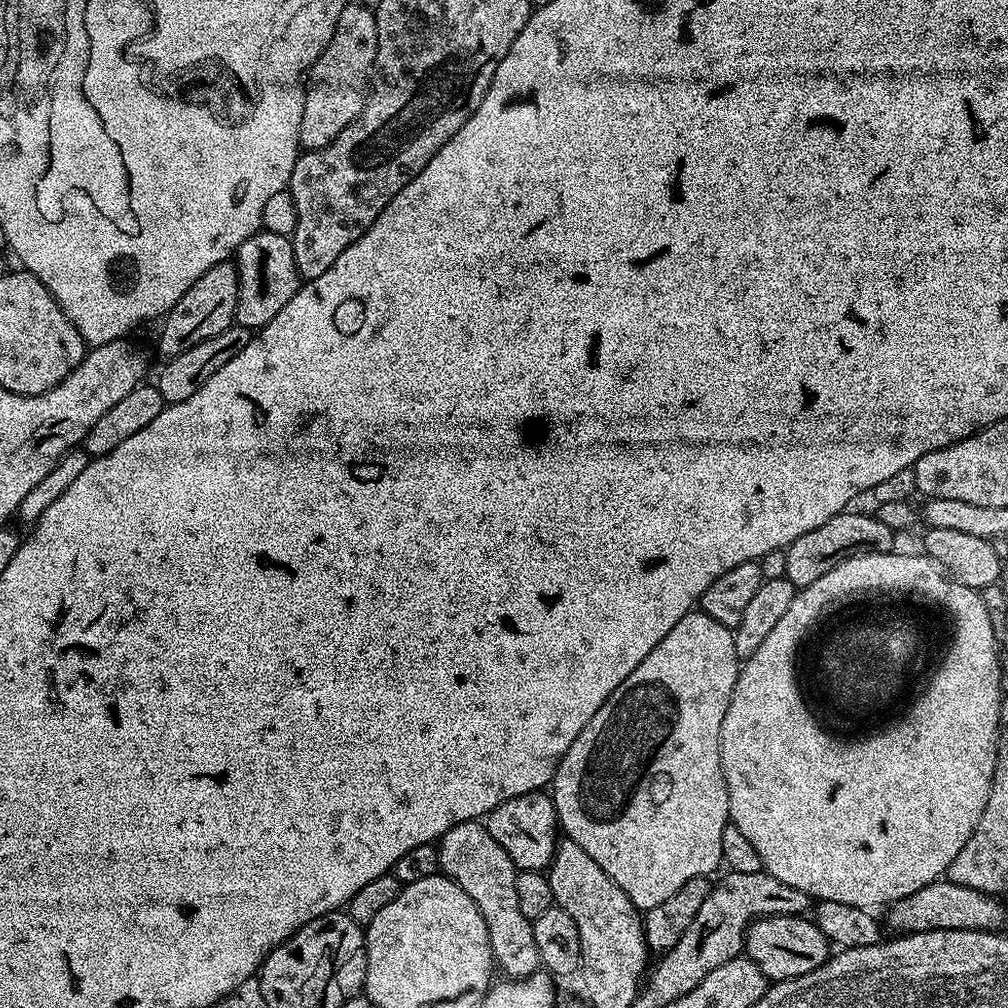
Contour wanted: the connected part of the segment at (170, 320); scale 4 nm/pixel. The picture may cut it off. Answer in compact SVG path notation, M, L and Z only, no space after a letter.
M231 259L218 262L178 298L178 302L163 317L160 328L160 352L164 358L171 358L190 350L190 346L198 346L198 342L206 342L206 338L214 338L214 334L222 334L222 330L233 327L238 306L238 286L236 285L236 265Z

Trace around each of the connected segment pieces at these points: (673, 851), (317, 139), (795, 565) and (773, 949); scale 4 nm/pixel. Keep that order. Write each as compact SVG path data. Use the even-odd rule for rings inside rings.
M699 610L688 612L682 618L682 622L678 622L678 626L674 626L674 630L670 630L670 634L666 634L666 638L662 638L662 642L658 642L658 646L654 646L654 650L650 650L650 654L646 654L642 662L638 662L634 674L630 674L626 682L622 682L622 686L618 686L618 690L614 690L614 694L606 698L598 714L594 714L594 718L586 722L582 734L574 738L570 750L566 750L556 775L552 778L550 795L563 835L578 842L578 846L582 846L582 850L586 850L586 854L590 854L590 858L594 858L594 862L598 862L602 870L606 870L606 874L610 874L612 881L626 894L626 898L630 898L630 902L636 908L647 910L658 906L658 902L666 902L670 894L682 890L682 886L686 886L690 878L711 877L712 871L716 867L721 867L722 832L726 830L730 821L728 791L720 761L720 727L722 718L726 718L726 706L730 706L734 686L738 682L741 663L740 655L734 650L733 629L722 626L722 622L714 622L714 618Z
M353 2L349 8L342 10L338 18L338 26L330 42L322 50L322 54L314 62L312 71L308 73L307 84L304 90L304 105L302 106L302 128L300 130L301 149L311 150L324 148L350 126L362 114L364 103L368 97L368 90L372 78L372 70L376 66L376 51L378 50L378 26L376 13L360 2Z
M845 510L838 513L830 522L822 522L810 534L802 534L793 544L786 549L786 576L797 590L810 586L817 578L822 578L826 570L838 566L851 556L857 556L859 552L890 552L897 547L897 533L885 522L880 522L875 514L868 516L864 512L852 512Z
M804 914L763 916L761 920L749 924L748 933L744 935L744 952L772 982L793 980L802 974L810 974L810 970L818 970L830 959L830 945L826 934L818 930L815 919Z

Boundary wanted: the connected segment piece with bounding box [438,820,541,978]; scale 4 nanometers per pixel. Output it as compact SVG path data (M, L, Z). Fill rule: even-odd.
M467 820L454 826L441 836L438 841L440 853L440 872L449 876L454 883L462 886L470 898L474 898L474 906L482 910L482 918L486 918L486 930L490 934L492 958L497 969L504 971L508 978L533 976L541 967L538 946L534 946L534 930L532 921L522 914L518 907L518 890L516 889L517 866L494 842L490 830L483 823Z

